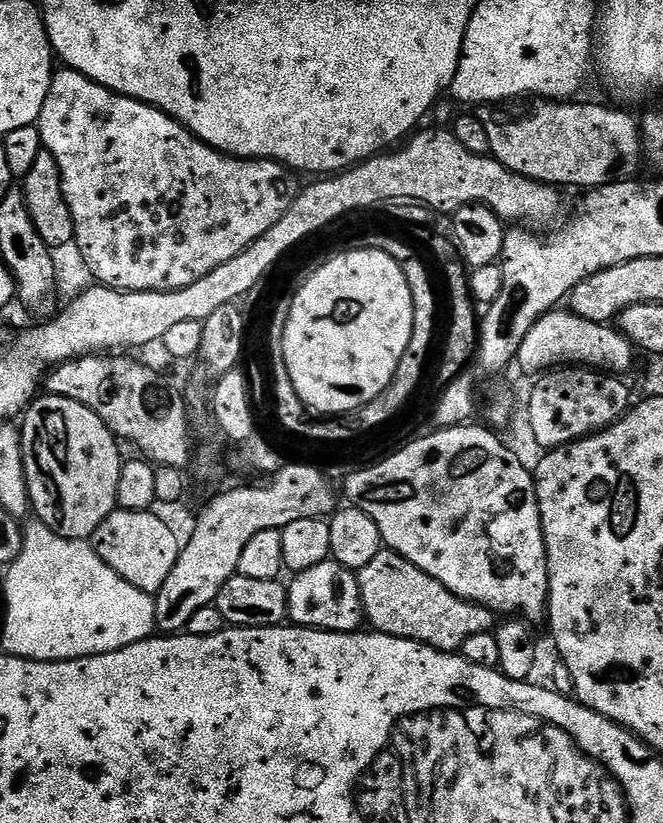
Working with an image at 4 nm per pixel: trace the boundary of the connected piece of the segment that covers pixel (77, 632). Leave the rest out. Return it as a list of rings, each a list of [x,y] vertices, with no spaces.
[[[35,518],[29,519],[27,523],[23,525],[24,545],[22,550],[15,562],[7,565],[8,577],[4,580],[4,600],[8,603],[8,617],[4,620],[3,651],[7,655],[20,656],[24,660],[77,660],[83,656],[97,656],[107,652],[117,652],[130,647],[134,642],[149,639],[157,631],[156,602],[149,593],[130,586],[130,582],[126,582],[117,572],[110,570],[110,566],[106,566],[106,562],[102,562],[102,558],[98,558],[98,554],[93,548],[86,547],[85,541],[62,538],[58,534],[54,534],[54,530],[47,528],[41,520]]]

